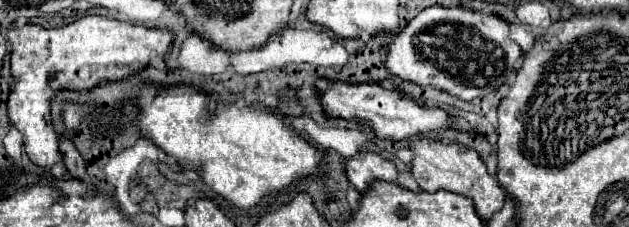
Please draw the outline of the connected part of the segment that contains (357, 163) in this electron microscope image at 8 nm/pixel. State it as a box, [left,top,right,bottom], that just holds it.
[344,152,398,192]

